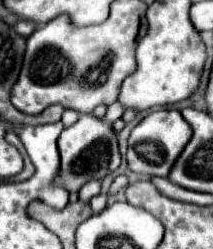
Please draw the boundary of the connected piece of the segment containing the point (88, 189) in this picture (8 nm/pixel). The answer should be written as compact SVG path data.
M91 181L91 183L85 183L83 187L81 187L81 191L79 191L79 199L83 199L83 201L89 201L93 195L99 195L99 191L101 191L101 181Z

